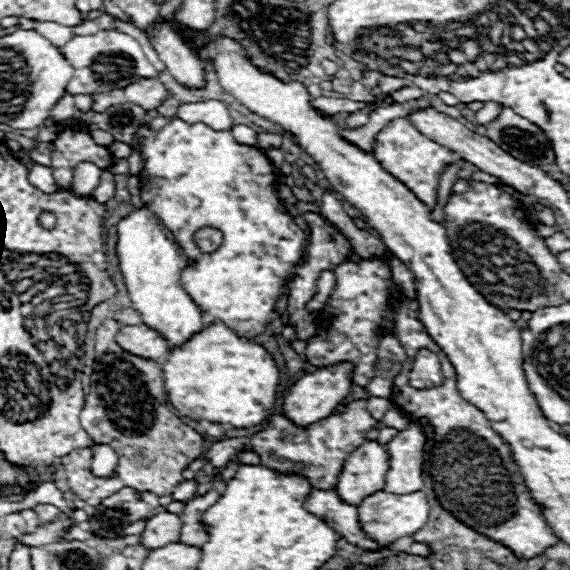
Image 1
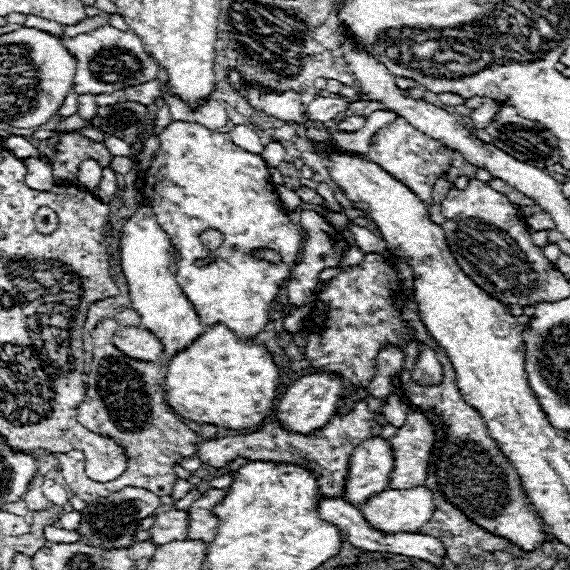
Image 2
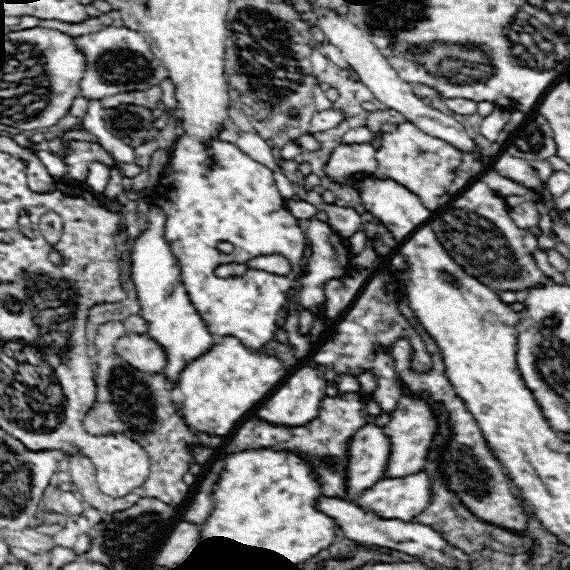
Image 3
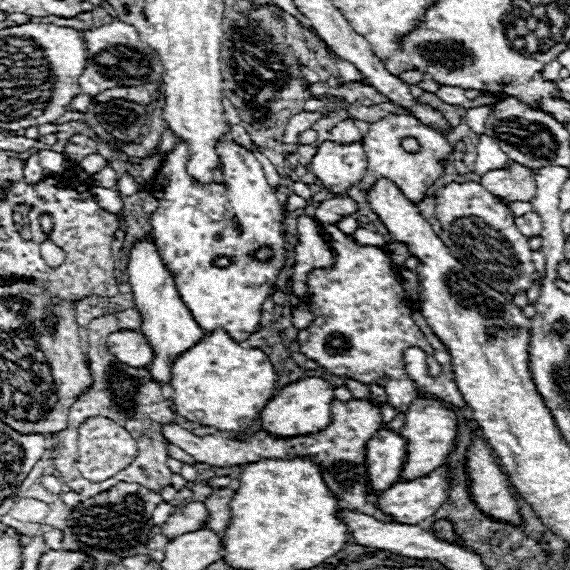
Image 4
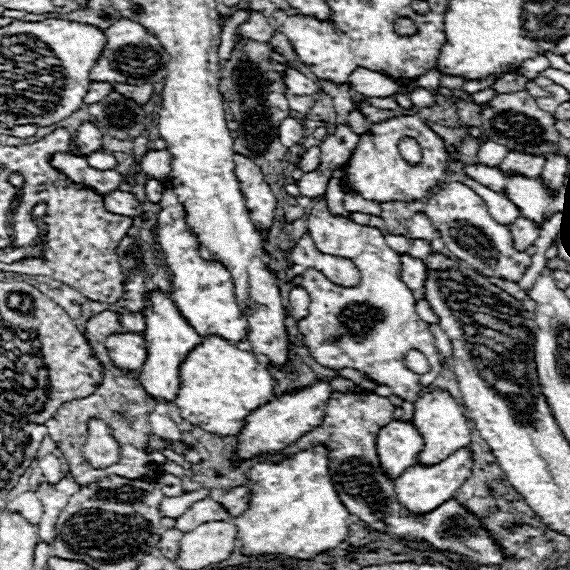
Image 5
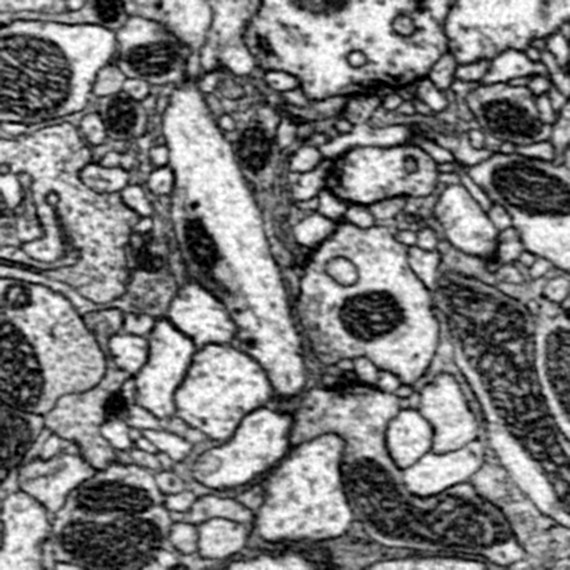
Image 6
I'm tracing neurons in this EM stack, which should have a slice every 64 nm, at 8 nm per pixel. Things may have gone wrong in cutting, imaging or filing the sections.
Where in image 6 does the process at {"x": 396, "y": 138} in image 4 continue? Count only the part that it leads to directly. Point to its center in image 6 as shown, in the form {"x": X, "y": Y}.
{"x": 365, "y": 175}

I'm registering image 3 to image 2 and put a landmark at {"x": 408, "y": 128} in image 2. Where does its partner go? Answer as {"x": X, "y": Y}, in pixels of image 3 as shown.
{"x": 418, "y": 136}

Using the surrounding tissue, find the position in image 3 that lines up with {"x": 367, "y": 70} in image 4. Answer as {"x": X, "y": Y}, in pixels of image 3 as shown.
{"x": 376, "y": 77}

